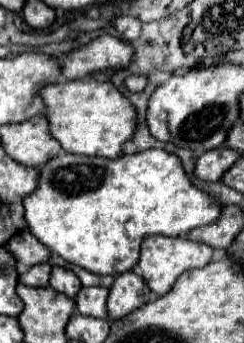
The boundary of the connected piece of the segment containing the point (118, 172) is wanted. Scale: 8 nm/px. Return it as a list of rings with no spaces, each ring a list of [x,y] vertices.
[[[143,150],[135,154],[123,154],[123,158],[97,158],[97,156],[77,156],[69,152],[59,152],[55,158],[45,162],[39,170],[39,184],[35,192],[23,198],[25,222],[31,234],[47,246],[51,252],[59,254],[63,260],[81,266],[93,274],[129,272],[139,258],[139,246],[143,238],[163,234],[163,236],[185,236],[197,226],[215,222],[221,206],[215,200],[197,190],[187,178],[179,158],[165,150]]]

